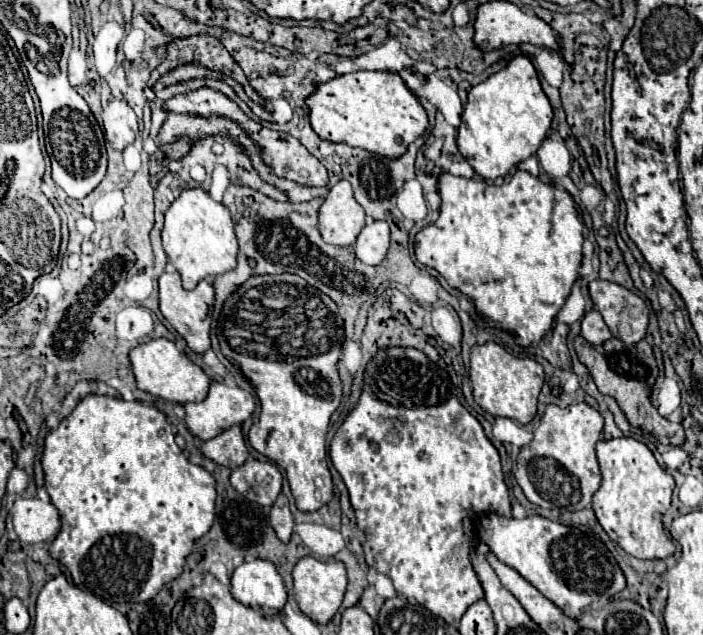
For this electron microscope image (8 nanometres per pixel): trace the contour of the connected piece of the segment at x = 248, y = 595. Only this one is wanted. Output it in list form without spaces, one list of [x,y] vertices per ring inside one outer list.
[[[254,559],[234,569],[232,595],[248,607],[268,607],[282,611],[286,605],[286,587],[270,561]]]

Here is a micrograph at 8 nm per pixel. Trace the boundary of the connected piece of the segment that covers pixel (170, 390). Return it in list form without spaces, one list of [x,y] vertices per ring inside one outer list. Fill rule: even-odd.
[[[152,339],[148,343],[136,345],[130,351],[130,363],[136,375],[138,389],[148,391],[156,397],[174,403],[190,403],[190,401],[204,401],[208,395],[210,387],[208,375],[198,365],[194,365],[184,353],[180,353],[168,339]]]

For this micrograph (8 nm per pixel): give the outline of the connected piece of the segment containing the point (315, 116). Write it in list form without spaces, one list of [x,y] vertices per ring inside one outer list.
[[[356,71],[338,75],[316,87],[308,97],[312,129],[326,141],[360,147],[388,159],[404,155],[408,145],[428,129],[428,117],[420,99],[406,87],[400,75],[388,71]]]

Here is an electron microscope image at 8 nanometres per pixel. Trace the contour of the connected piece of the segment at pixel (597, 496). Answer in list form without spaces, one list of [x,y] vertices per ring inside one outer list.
[[[632,437],[598,441],[596,455],[602,471],[602,483],[594,493],[592,505],[598,523],[610,539],[638,559],[666,559],[674,555],[674,543],[662,527],[662,517],[670,509],[674,477],[658,465],[644,443]]]

